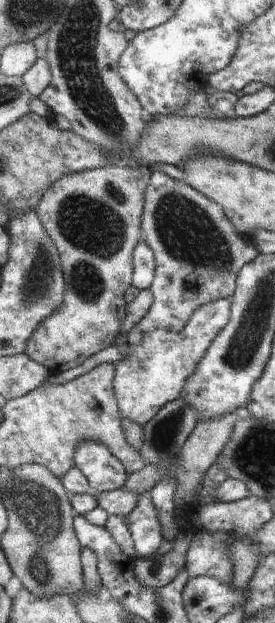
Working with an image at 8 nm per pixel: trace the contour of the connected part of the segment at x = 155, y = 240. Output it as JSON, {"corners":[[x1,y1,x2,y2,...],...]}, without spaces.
{"corners":[[159,171,149,175,141,229,143,240,157,261,154,282,149,289,155,301,138,323,142,332,155,329,182,331,190,322,196,308,220,298,230,299,234,296,239,273,259,255,253,243,234,231,221,206,206,199,181,180,172,179]]}

